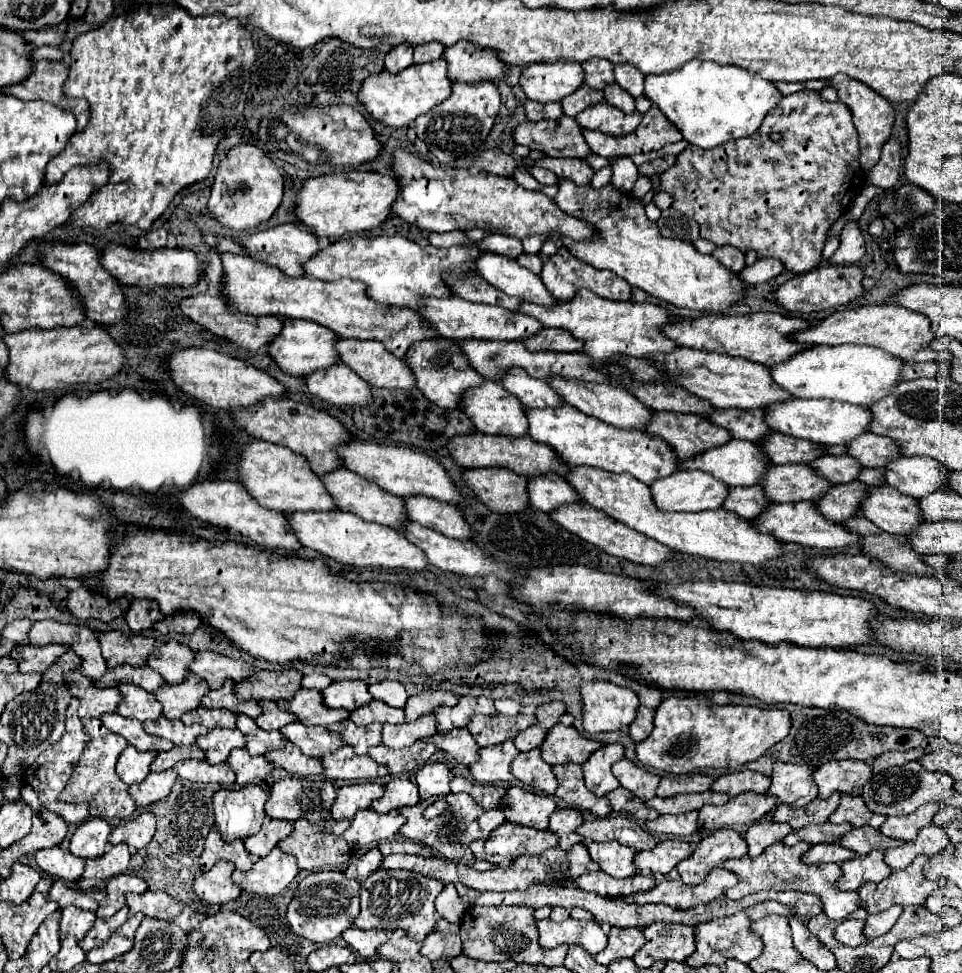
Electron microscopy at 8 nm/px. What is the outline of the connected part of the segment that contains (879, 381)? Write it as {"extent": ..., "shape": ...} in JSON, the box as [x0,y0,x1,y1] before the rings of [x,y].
{"extent":[770,346,902,406],"shape":[[[812,346],[804,352],[794,354],[786,362],[770,366],[772,380],[792,394],[794,398],[828,398],[850,402],[858,406],[870,406],[872,402],[884,398],[892,386],[900,380],[902,362],[892,358],[892,354],[868,348],[868,346]]]}

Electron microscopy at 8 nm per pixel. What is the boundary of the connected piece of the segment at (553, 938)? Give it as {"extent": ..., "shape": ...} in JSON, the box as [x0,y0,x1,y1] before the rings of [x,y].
{"extent":[538,920,606,954],"shape":[[[540,920],[538,924],[540,932],[540,946],[542,948],[556,948],[560,944],[578,944],[586,948],[590,954],[598,954],[606,946],[606,932],[600,928],[598,922],[588,920]]]}

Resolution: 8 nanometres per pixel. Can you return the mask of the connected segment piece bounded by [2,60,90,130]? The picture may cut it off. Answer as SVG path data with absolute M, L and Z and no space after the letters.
M38 60L28 80L2 88L2 92L12 94L20 100L44 100L62 110L68 110L76 116L78 130L84 130L84 126L90 120L90 106L88 102L84 102L84 98L74 100L74 98L64 96L62 88L64 88L66 78L68 78L68 66L64 62Z

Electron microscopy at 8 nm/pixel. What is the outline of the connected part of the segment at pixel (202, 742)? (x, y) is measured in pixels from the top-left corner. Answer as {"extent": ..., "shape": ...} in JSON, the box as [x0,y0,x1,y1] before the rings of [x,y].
{"extent":[196,728,244,764],"shape":[[[214,728],[208,730],[208,734],[196,738],[196,744],[204,750],[206,760],[210,764],[226,762],[230,750],[244,746],[244,734],[240,730],[228,730],[228,728]]]}

